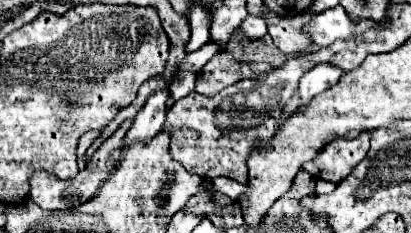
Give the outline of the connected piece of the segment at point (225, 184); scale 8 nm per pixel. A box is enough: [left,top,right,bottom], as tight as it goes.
[205,178,247,200]

